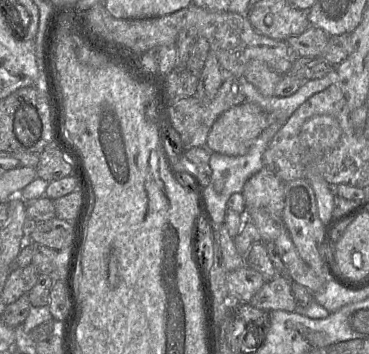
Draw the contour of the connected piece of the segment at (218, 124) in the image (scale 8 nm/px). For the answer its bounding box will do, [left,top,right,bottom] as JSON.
[206,101,271,156]

